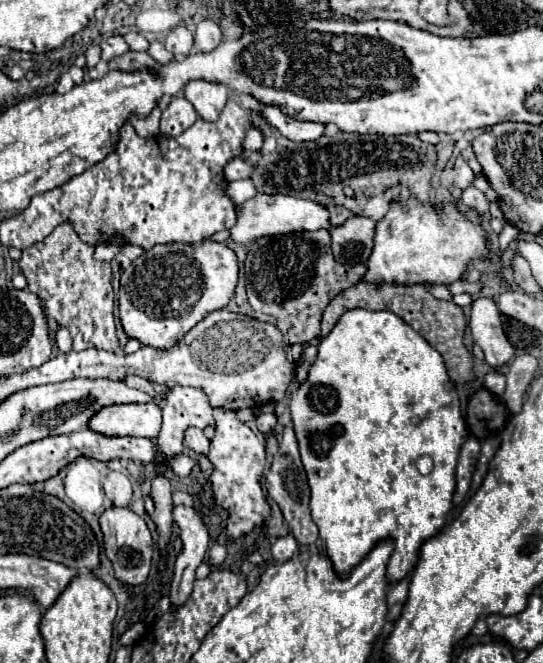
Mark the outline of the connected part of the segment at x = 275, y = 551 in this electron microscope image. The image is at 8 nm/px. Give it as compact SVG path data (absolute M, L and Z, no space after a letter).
M287 534L275 540L275 544L271 546L271 556L277 564L283 564L285 560L289 560L295 554L295 550L297 550L297 540L291 534Z

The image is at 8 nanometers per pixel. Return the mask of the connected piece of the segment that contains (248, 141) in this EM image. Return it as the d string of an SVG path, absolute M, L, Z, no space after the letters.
M251 126L251 128L245 132L243 146L245 146L247 150L251 150L251 152L259 152L261 146L263 146L263 134L261 134L257 128Z

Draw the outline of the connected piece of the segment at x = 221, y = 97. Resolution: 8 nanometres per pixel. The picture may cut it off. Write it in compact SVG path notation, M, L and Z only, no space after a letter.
M191 80L183 92L185 98L195 106L197 114L209 122L215 122L219 118L229 98L229 88L205 80Z

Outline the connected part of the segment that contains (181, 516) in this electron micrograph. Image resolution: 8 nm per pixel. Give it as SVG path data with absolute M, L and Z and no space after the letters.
M191 506L187 510L173 510L173 518L181 528L183 552L175 560L175 576L171 582L171 604L183 604L195 582L195 568L205 560L209 552L209 528L205 526L205 516L199 508Z

